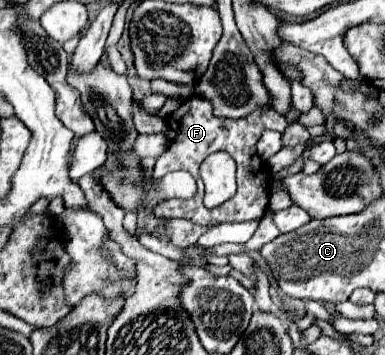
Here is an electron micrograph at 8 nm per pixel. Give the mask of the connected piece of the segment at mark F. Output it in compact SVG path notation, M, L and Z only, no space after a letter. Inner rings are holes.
M192 95L180 103L176 111L170 113L168 125L174 129L176 139L170 141L170 147L166 149L164 155L158 157L156 161L156 181L160 181L168 171L190 171L196 179L197 190L195 195L190 199L164 199L154 207L156 217L164 219L188 219L196 225L214 225L214 223L232 223L232 221L252 221L264 215L268 207L268 191L270 191L270 173L262 171L264 163L256 155L256 141L266 130L275 130L283 133L288 122L286 117L280 115L275 110L268 107L258 107L254 113L242 119L222 119L214 121L212 107L204 97ZM216 151L228 151L232 159L238 163L238 191L232 199L228 199L224 205L216 209L202 209L204 184L201 178L198 178L198 169L200 163Z

